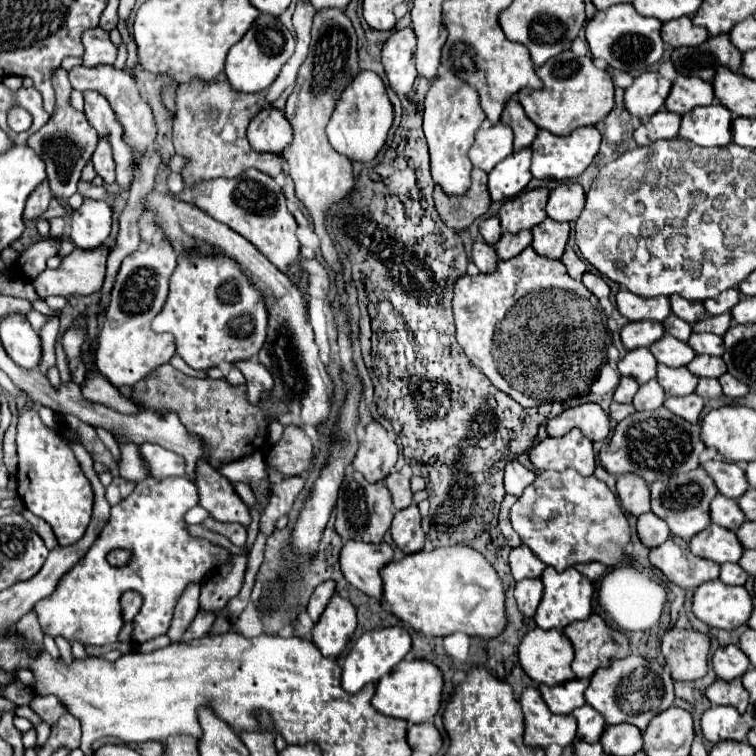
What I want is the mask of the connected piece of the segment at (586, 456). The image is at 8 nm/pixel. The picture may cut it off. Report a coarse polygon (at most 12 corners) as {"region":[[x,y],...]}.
{"region":[[573,429],[529,457],[541,471],[595,471],[593,443]]}

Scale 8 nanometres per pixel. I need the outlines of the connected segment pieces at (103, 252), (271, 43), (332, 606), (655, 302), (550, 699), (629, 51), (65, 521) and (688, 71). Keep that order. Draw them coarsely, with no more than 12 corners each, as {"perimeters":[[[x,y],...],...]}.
{"perimeters":[[[109,243],[75,247],[33,281],[39,297],[101,291]],[[263,13],[229,51],[227,81],[257,93],[295,49],[277,17]],[[333,595],[311,637],[325,657],[337,657],[353,637],[357,613]],[[627,289],[617,309],[629,321],[663,321],[671,313],[667,297],[645,299]],[[589,679],[537,685],[553,713],[585,705]],[[631,3],[585,27],[593,57],[645,71],[663,57],[661,21]],[[35,409],[17,421],[17,491],[59,545],[89,525],[93,489]],[[727,35],[679,47],[679,75],[711,81],[721,65],[739,71],[741,53]]]}

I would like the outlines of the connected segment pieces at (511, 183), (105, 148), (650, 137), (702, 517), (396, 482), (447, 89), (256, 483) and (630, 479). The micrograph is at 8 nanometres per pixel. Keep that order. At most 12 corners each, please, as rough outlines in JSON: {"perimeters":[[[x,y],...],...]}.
{"perimeters":[[[531,149],[489,173],[493,201],[517,197],[531,181]],[[99,137],[91,161],[107,185],[115,183],[111,145]],[[657,111],[635,129],[637,145],[673,139],[681,115]],[[703,467],[651,483],[651,511],[689,541],[719,491]],[[401,473],[385,479],[395,509],[405,509],[413,503],[409,479]],[[453,73],[425,97],[431,177],[447,195],[471,187],[467,157],[485,121]],[[253,455],[217,469],[233,483],[251,485],[265,499],[265,459]],[[637,473],[617,479],[617,495],[627,513],[649,511],[649,485]]]}

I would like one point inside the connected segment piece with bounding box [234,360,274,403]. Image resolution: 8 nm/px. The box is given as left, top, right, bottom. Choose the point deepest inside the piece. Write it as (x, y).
(261, 380)

